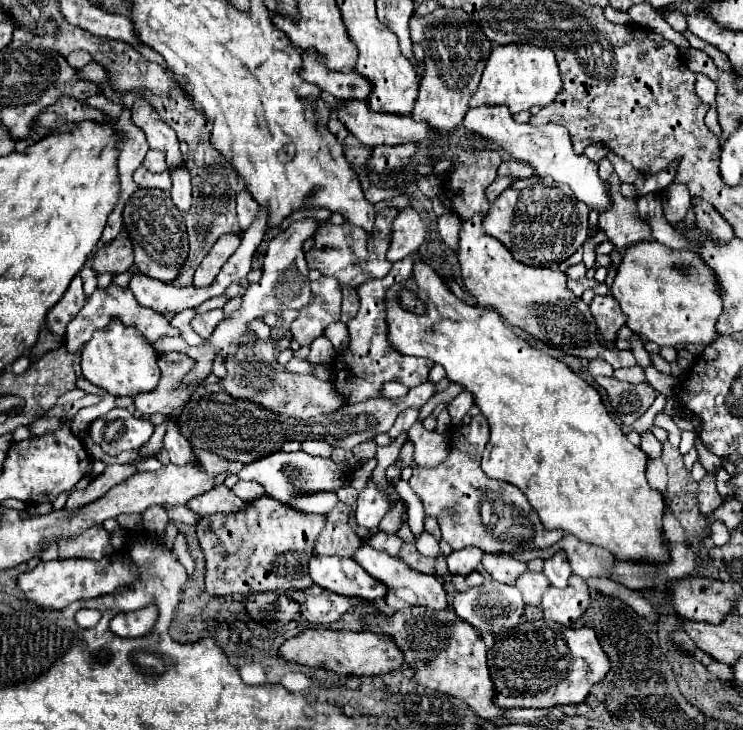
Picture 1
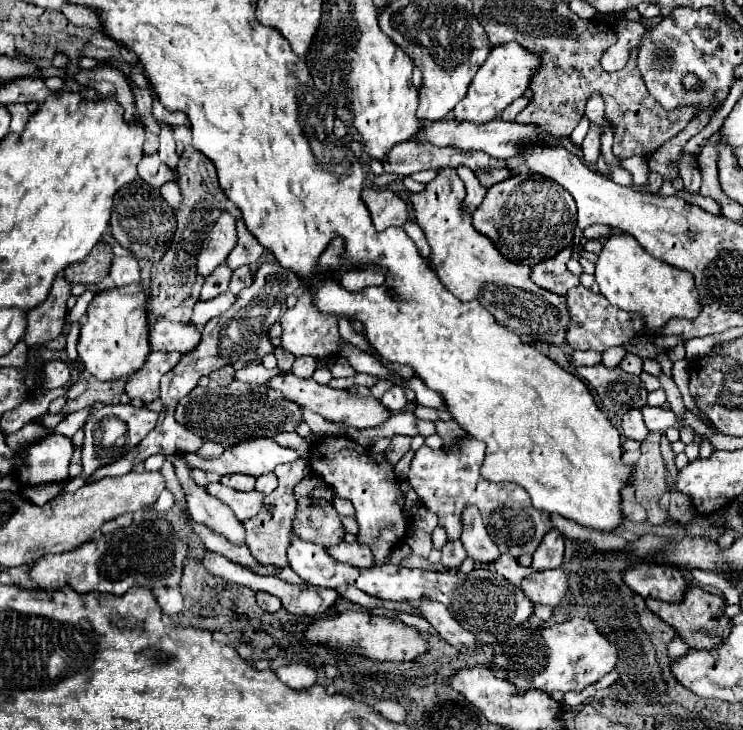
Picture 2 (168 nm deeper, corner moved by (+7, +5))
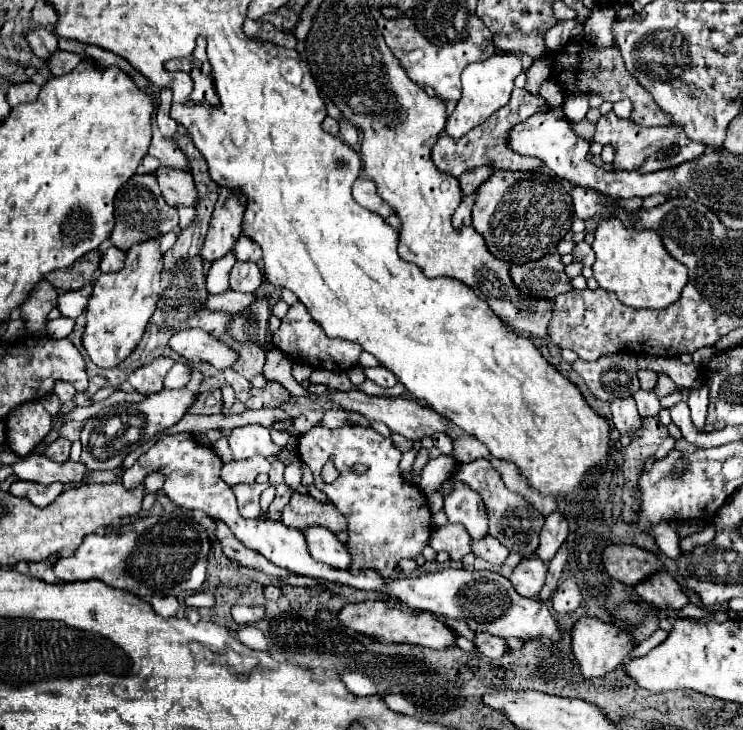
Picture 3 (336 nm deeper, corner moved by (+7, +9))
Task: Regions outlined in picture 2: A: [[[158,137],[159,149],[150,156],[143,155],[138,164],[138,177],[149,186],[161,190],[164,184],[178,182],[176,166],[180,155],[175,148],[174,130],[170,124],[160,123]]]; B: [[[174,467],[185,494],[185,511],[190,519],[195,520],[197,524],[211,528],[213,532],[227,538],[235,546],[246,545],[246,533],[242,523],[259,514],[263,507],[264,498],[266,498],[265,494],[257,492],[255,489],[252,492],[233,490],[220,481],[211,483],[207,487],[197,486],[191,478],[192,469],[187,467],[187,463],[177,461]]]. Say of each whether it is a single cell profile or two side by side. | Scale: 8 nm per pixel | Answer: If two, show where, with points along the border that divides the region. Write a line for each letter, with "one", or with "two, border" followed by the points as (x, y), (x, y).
A: two, border (156, 153), (165, 164), (175, 169)
B: two, border (205, 487), (206, 491), (224, 503), (242, 522)

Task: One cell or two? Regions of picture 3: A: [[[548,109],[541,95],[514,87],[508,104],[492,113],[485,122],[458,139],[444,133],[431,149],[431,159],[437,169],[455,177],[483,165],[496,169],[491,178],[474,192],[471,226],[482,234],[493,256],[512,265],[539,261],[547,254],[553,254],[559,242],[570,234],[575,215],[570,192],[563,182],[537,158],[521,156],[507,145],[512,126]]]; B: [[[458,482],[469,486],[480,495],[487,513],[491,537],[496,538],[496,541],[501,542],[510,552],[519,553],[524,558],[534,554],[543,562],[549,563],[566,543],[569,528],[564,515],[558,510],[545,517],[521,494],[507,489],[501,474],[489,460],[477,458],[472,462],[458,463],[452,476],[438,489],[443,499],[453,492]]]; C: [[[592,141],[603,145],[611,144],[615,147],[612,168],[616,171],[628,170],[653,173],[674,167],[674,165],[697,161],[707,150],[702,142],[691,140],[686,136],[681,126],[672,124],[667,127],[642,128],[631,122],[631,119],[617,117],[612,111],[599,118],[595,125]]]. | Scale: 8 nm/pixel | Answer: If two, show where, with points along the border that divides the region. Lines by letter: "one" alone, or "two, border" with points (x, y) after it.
A: two, border (543, 167), (529, 170), (496, 170)
B: two, border (545, 517), (539, 535), (534, 553)
C: one

